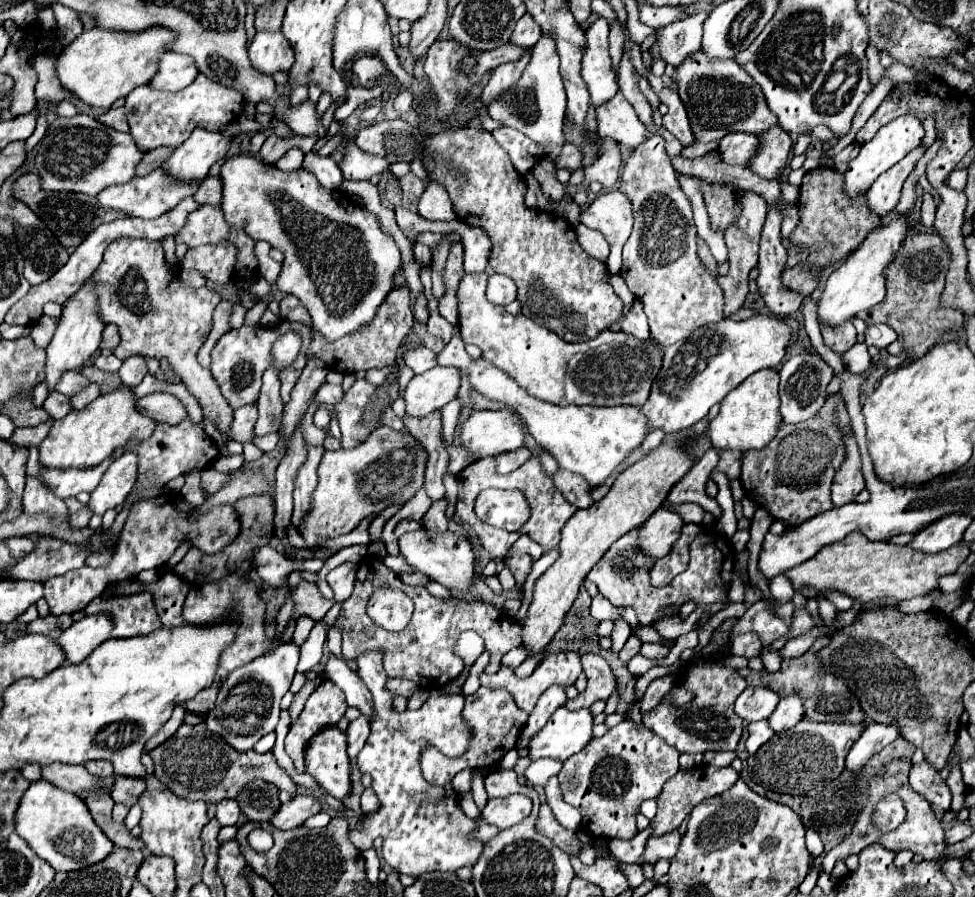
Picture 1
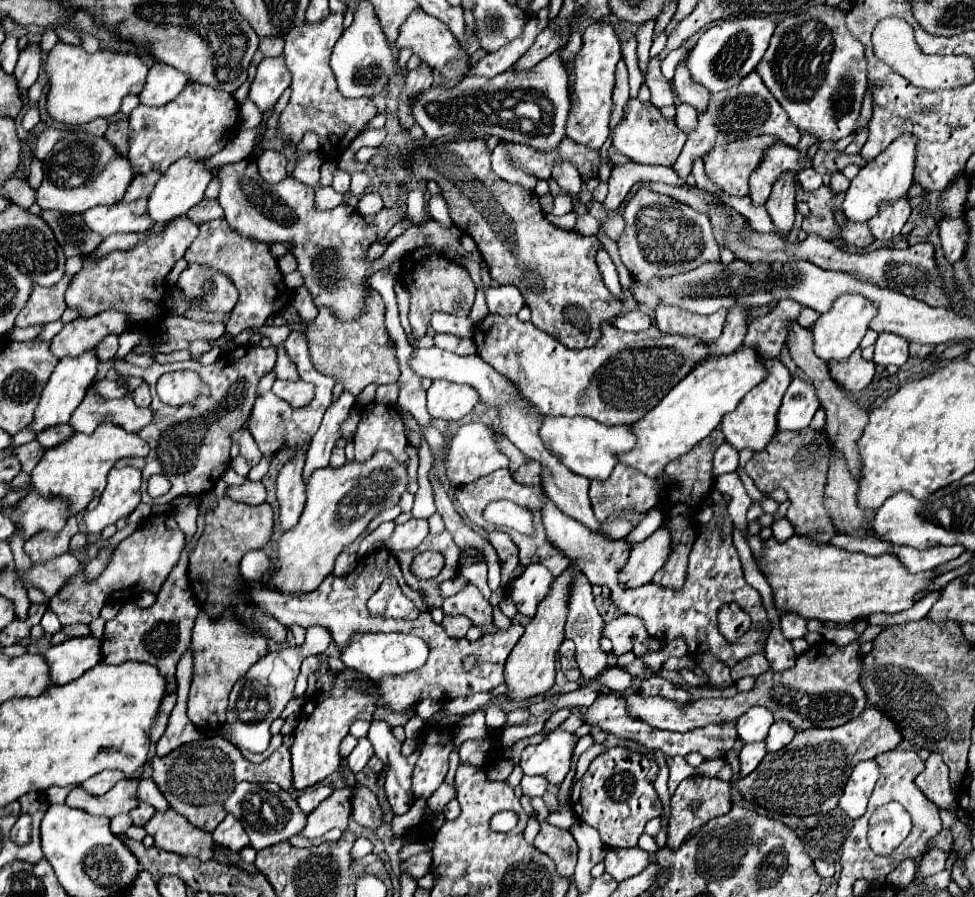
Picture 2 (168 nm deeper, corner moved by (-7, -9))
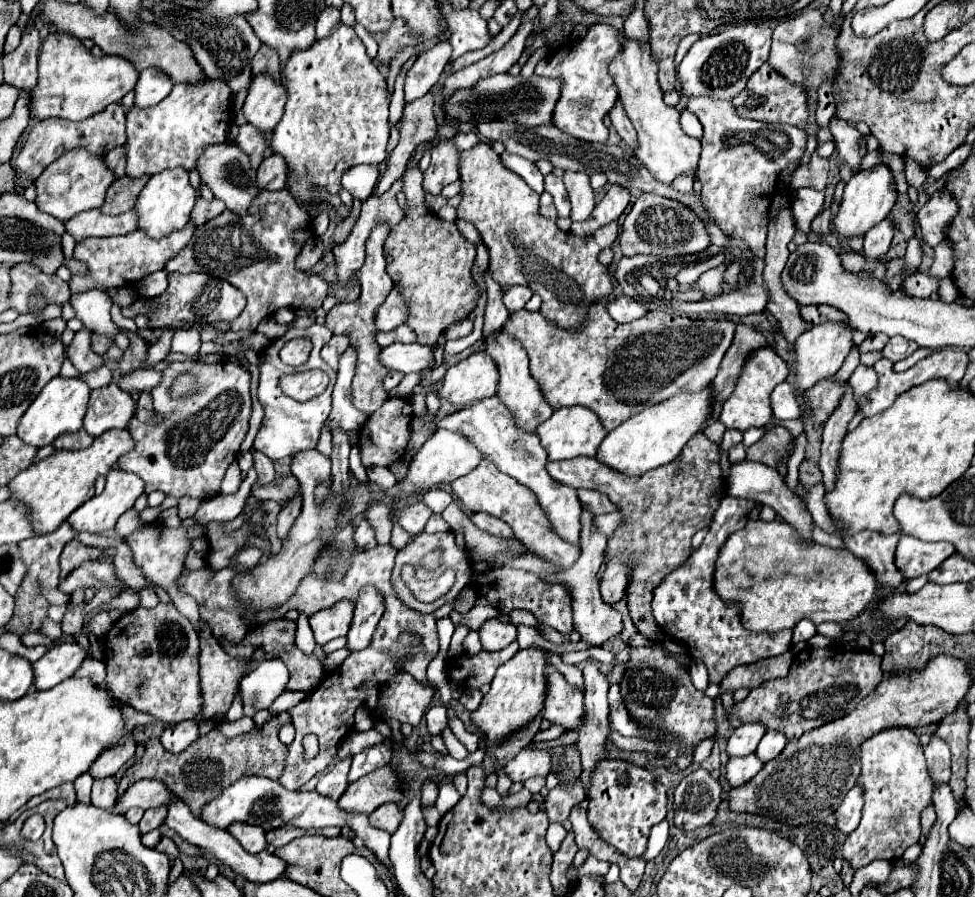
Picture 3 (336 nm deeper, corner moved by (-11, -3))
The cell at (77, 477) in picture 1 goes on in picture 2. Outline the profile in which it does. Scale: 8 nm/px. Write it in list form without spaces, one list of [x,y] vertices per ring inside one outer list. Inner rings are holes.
[[[29,491],[17,505],[11,507],[11,521],[17,527],[17,533],[27,541],[43,531],[59,531],[65,525],[69,505],[59,499],[47,499]]]

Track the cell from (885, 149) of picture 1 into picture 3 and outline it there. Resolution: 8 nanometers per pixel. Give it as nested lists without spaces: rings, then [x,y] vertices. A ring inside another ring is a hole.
[[[875,165],[873,169],[855,173],[845,187],[843,201],[839,205],[839,213],[835,217],[837,233],[847,239],[851,235],[865,235],[871,227],[875,227],[881,219],[889,215],[893,205],[897,203],[897,189],[893,189],[893,171],[887,165]]]

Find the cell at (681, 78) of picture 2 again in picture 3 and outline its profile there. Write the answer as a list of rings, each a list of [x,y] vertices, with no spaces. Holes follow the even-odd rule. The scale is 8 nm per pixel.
[[[689,97],[687,109],[699,117],[705,129],[697,169],[697,179],[703,183],[701,199],[705,207],[723,233],[743,239],[757,257],[765,257],[767,221],[775,217],[777,209],[791,208],[791,173],[799,167],[807,133],[791,125],[743,119],[735,113],[731,101],[723,99]]]

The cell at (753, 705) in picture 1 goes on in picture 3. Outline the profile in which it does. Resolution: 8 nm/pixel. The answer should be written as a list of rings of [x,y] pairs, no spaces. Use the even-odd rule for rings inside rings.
[[[743,723],[733,731],[733,735],[727,741],[727,753],[733,755],[749,755],[757,749],[765,729],[761,723]]]

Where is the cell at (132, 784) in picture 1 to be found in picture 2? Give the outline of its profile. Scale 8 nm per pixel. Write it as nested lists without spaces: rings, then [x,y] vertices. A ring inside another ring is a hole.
[[[139,803],[139,807],[135,807],[131,813],[129,813],[131,817],[133,817],[133,823],[137,825],[137,827],[143,827],[153,815],[155,815],[155,809],[151,807],[151,805],[147,805],[147,803]]]

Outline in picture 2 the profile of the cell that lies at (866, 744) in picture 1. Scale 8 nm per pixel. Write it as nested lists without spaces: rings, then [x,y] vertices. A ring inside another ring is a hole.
[[[873,759],[863,761],[853,769],[845,785],[845,791],[839,799],[839,807],[847,813],[847,817],[859,819],[865,813],[865,807],[867,807],[867,801],[871,797],[877,777],[879,777],[879,765]]]

